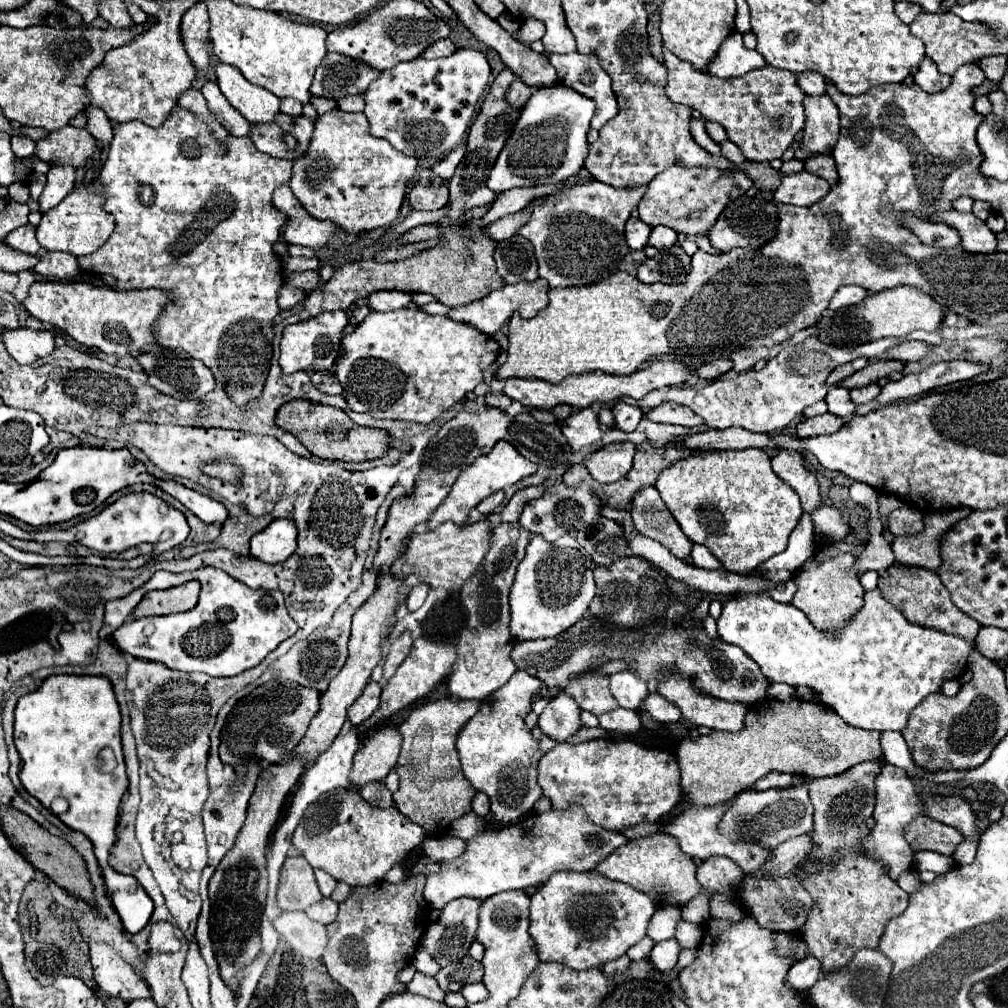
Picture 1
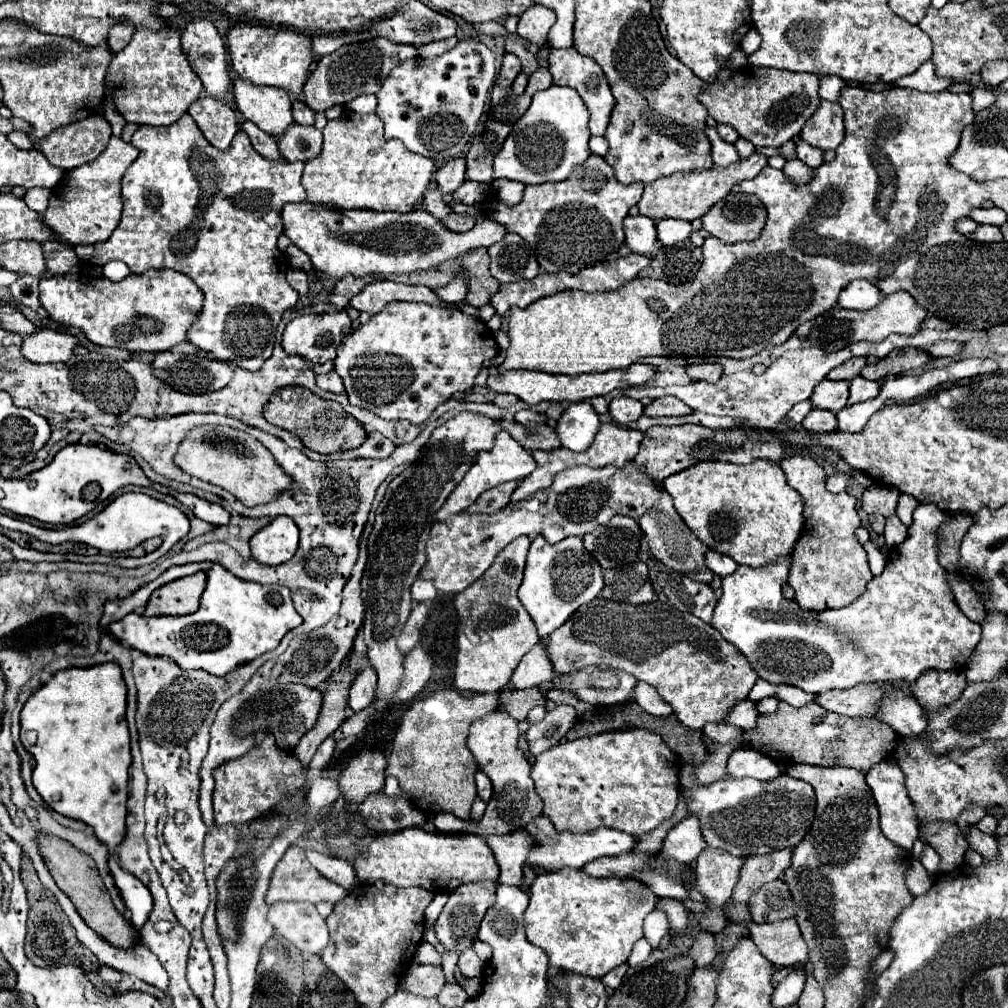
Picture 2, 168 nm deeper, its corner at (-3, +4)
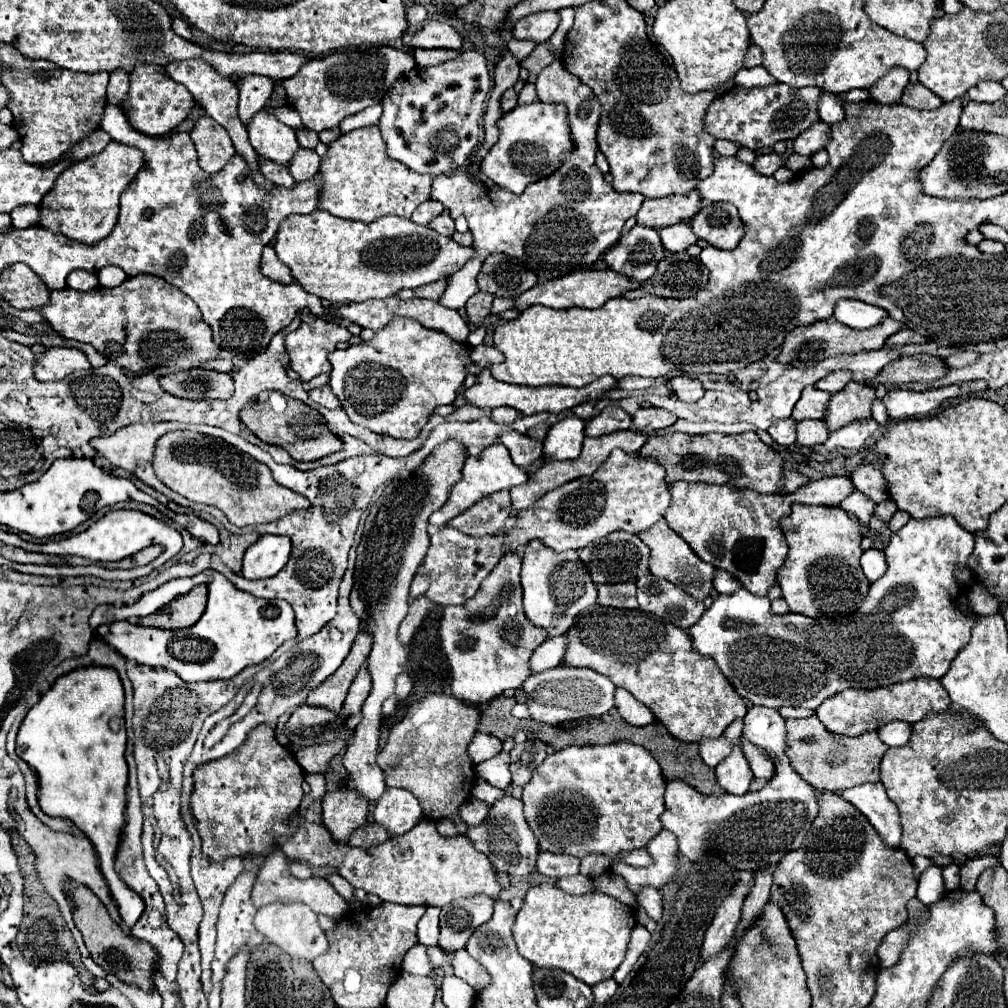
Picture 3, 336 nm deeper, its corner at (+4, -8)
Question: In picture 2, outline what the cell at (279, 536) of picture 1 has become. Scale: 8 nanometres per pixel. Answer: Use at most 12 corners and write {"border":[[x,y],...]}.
{"border":[[277,516],[251,538],[251,554],[261,564],[293,558],[299,528]]}

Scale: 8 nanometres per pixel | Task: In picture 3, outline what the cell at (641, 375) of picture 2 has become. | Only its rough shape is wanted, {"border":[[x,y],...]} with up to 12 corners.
{"border":[[484,368],[464,390],[478,408],[512,406],[522,414],[560,414],[614,388],[588,386],[512,386]]}

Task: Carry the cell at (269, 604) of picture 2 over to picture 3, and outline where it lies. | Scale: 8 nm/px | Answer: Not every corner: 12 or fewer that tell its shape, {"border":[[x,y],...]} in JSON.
{"border":[[216,570],[160,594],[208,586],[184,640],[208,656],[192,682],[232,678],[298,632],[290,604],[242,592]]}

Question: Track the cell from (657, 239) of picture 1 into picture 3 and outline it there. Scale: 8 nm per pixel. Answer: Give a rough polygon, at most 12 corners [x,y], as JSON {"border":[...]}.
{"border":[[688,222],[662,228],[668,252],[684,252],[698,240]]}

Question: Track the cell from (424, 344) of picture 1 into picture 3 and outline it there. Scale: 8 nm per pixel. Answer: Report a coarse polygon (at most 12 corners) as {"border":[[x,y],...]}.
{"border":[[392,320],[330,352],[354,424],[412,440],[454,402],[466,344]]}

